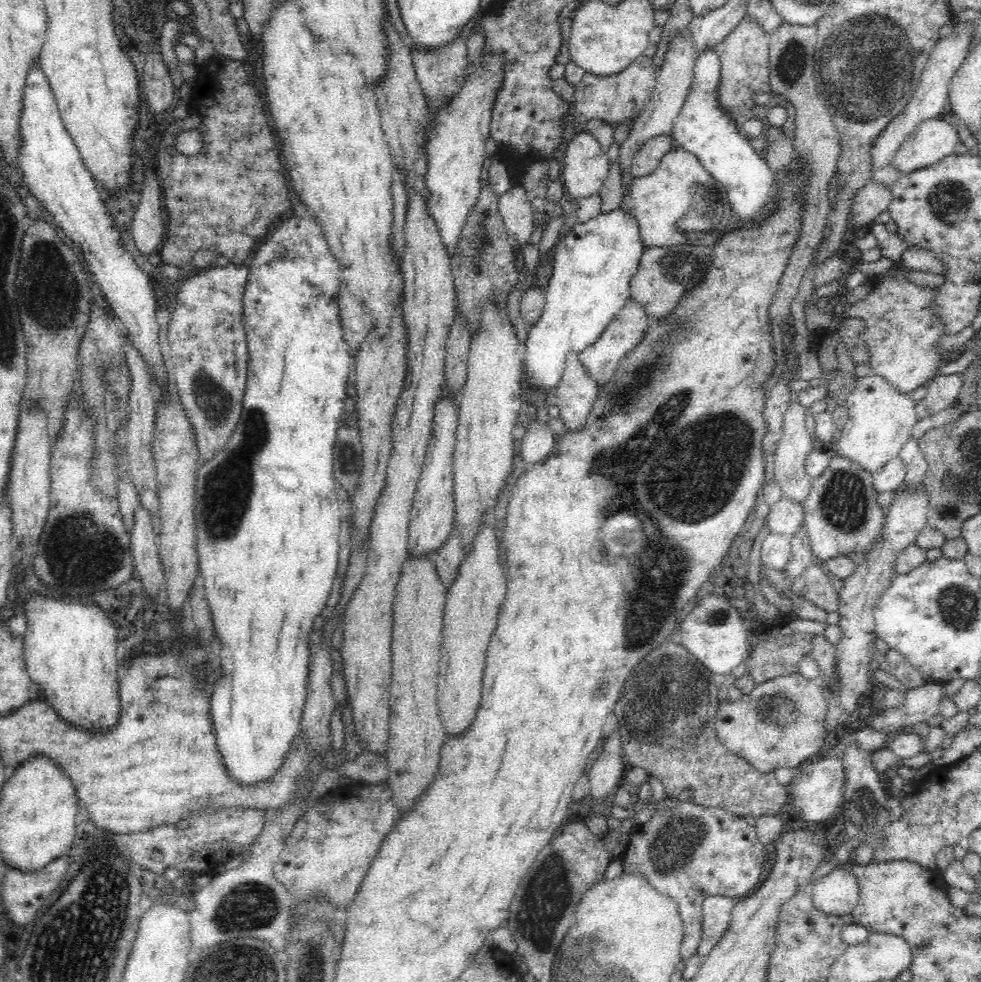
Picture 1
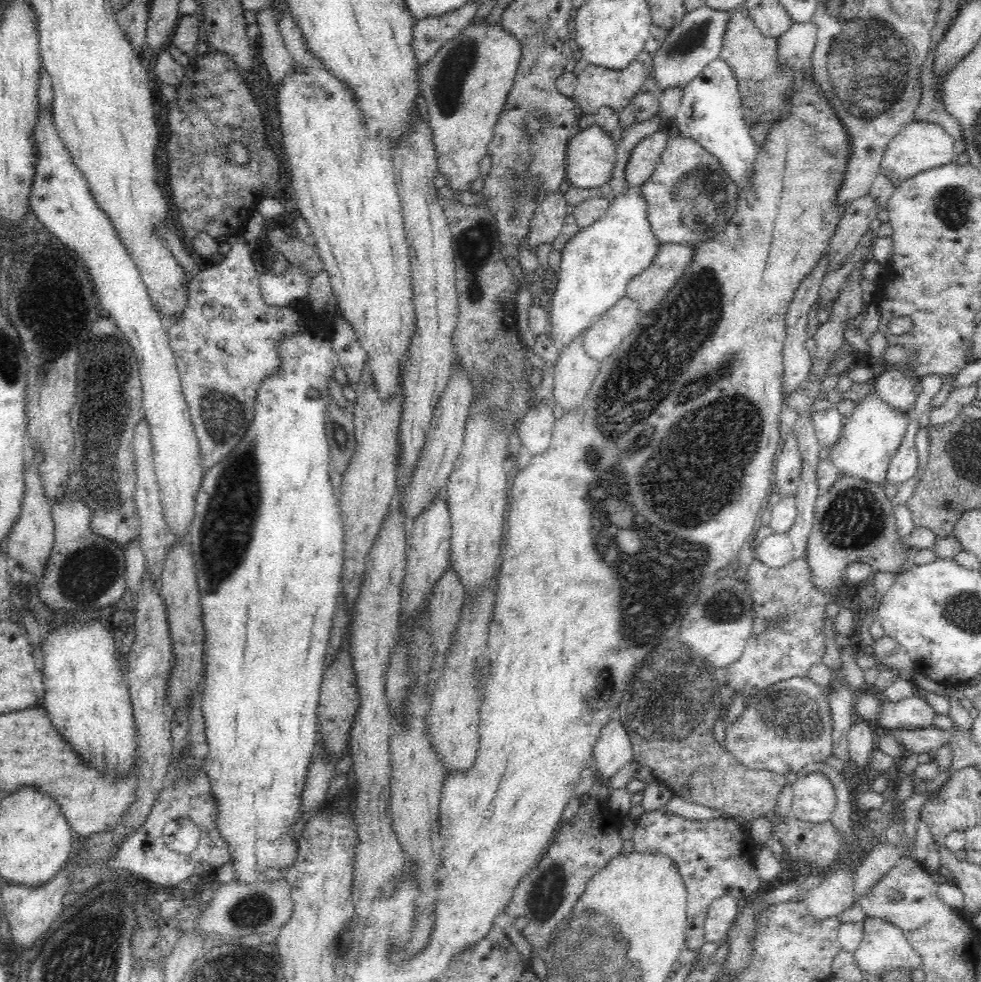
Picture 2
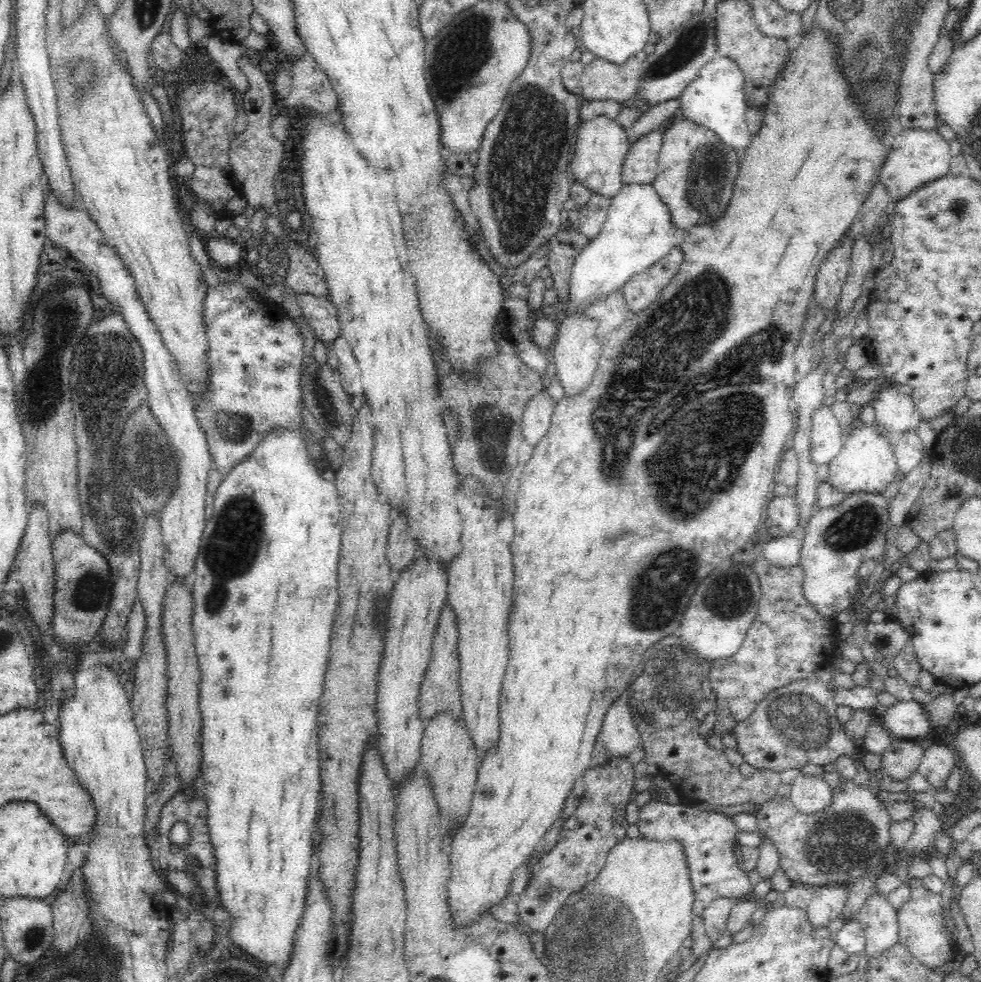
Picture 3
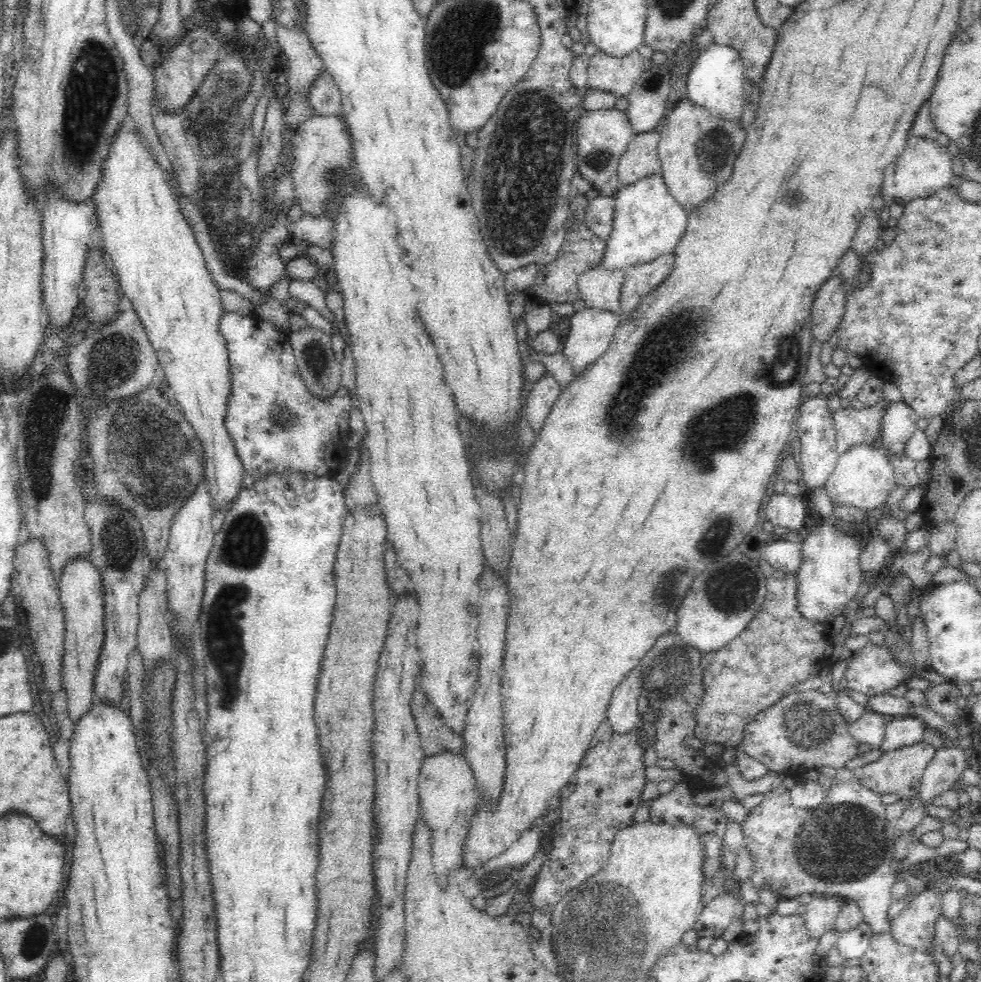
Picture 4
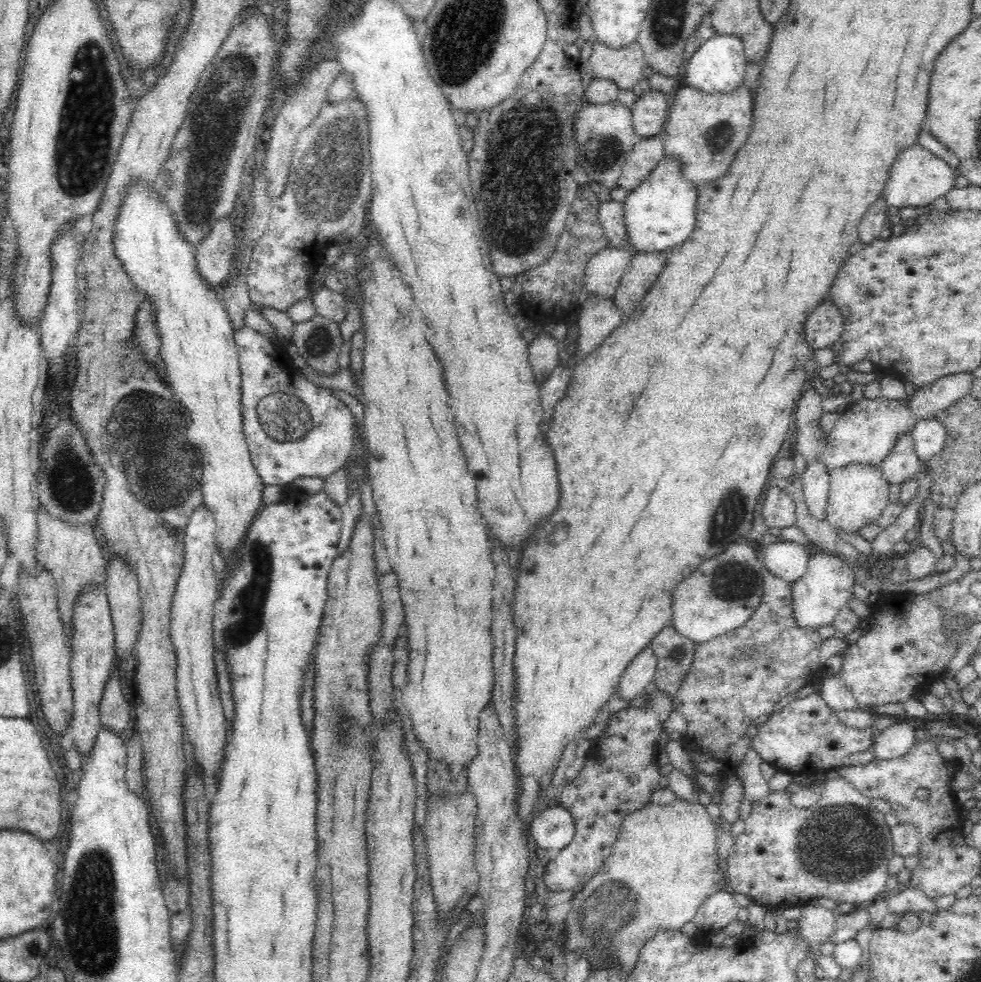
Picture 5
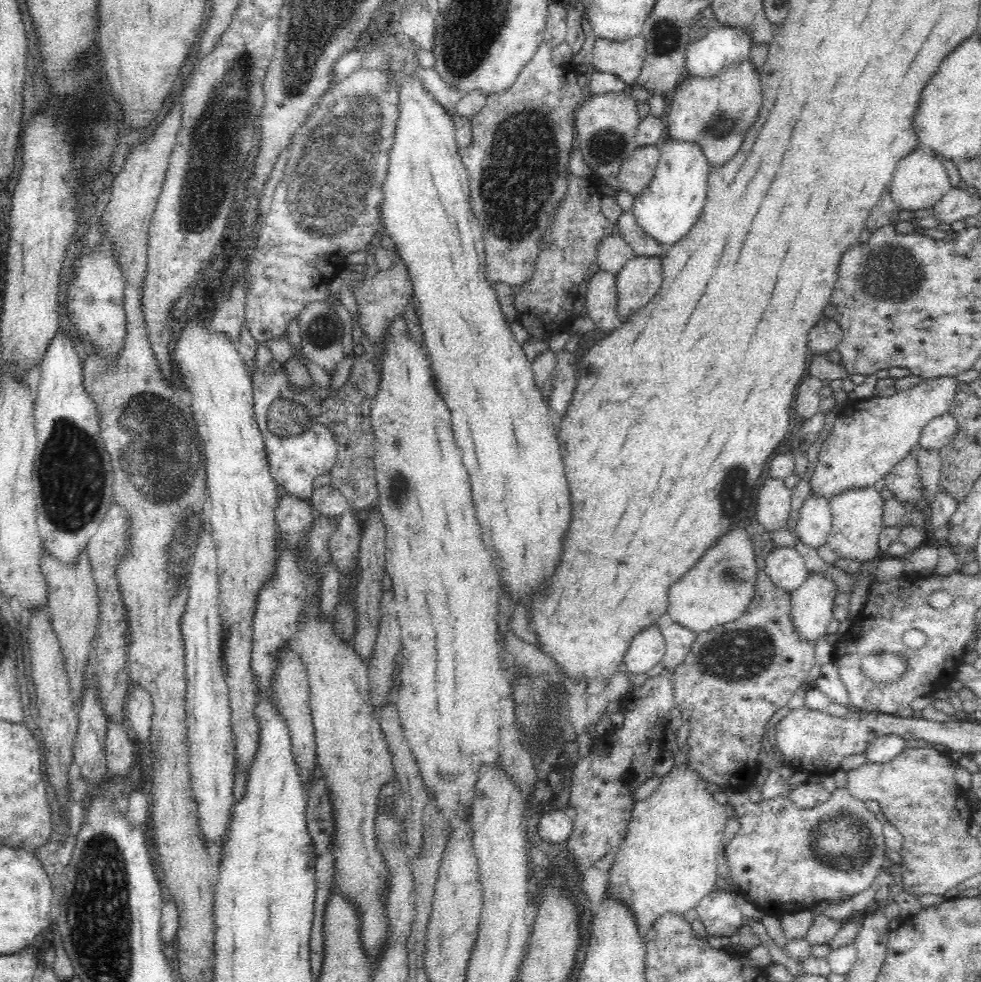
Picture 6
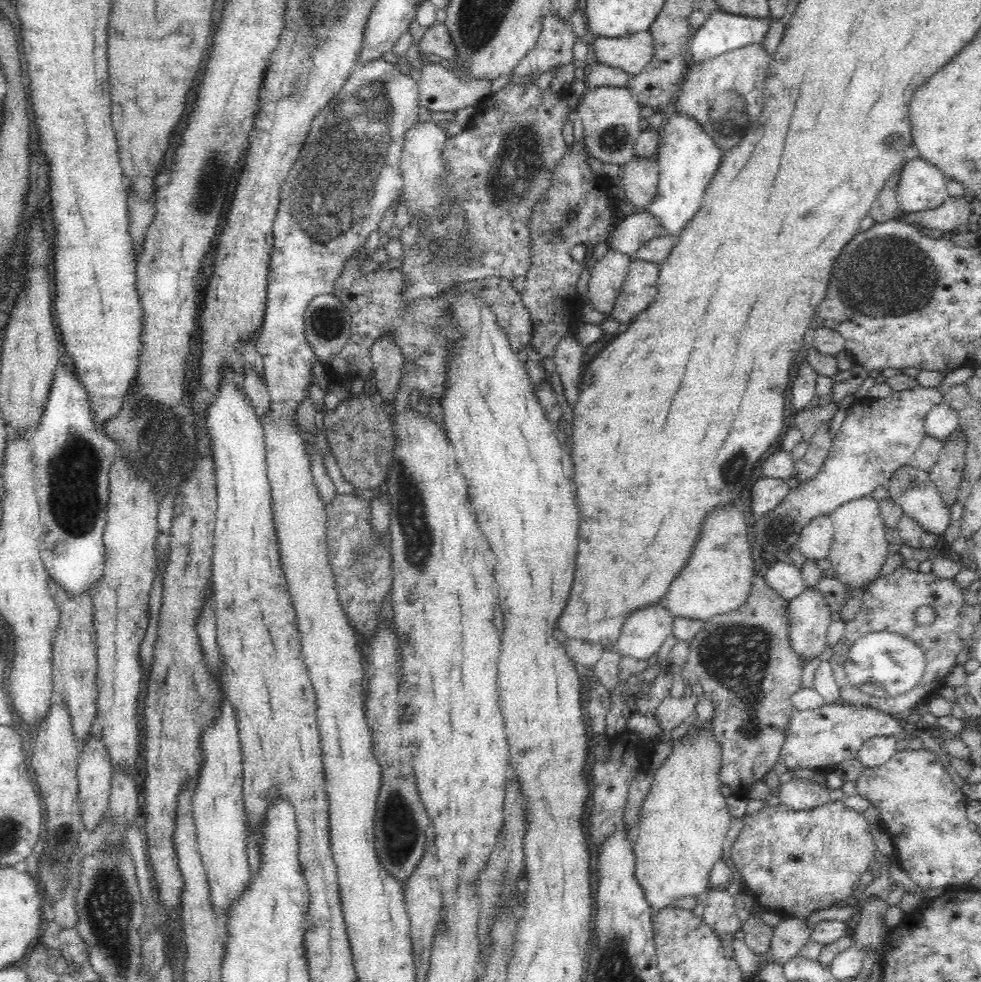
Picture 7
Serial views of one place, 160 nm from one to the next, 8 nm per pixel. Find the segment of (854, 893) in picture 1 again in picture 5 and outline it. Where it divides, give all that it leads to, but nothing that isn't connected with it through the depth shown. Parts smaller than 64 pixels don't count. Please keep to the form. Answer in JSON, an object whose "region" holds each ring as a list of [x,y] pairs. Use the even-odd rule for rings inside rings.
{"region":[[[805,904],[802,915],[798,918],[800,935],[812,946],[820,946],[829,941],[837,924],[833,910]]]}

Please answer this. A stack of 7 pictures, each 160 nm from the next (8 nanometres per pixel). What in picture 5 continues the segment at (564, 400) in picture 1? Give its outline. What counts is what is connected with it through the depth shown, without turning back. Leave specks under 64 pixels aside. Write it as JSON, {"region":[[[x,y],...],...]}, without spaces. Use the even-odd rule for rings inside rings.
{"region":[[[589,296],[575,322],[579,334],[574,355],[584,358],[593,353],[621,325],[623,318],[613,299]]]}

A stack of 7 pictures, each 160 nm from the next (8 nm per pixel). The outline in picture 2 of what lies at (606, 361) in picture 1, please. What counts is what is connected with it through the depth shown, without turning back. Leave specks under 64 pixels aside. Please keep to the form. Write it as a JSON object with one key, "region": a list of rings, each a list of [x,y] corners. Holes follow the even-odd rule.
{"region":[[[626,296],[607,310],[584,333],[582,346],[598,364],[610,356],[622,341],[637,327],[643,314],[639,304]]]}

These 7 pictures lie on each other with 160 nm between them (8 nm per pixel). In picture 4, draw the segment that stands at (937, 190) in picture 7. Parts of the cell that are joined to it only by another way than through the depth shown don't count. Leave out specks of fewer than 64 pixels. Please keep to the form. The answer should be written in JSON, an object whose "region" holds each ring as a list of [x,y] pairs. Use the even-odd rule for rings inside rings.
{"region":[[[909,135],[902,154],[885,168],[880,193],[886,207],[891,204],[904,205],[914,198],[928,198],[940,188],[949,186],[953,175],[952,156],[946,146],[931,138]]]}

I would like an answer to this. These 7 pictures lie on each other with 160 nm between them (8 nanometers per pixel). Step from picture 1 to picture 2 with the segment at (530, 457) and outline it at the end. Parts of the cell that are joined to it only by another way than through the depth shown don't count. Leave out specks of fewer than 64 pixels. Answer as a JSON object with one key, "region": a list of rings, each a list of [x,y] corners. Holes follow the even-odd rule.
{"region":[[[537,401],[519,421],[517,433],[521,445],[533,456],[546,452],[551,444],[555,424],[552,409],[552,403]]]}

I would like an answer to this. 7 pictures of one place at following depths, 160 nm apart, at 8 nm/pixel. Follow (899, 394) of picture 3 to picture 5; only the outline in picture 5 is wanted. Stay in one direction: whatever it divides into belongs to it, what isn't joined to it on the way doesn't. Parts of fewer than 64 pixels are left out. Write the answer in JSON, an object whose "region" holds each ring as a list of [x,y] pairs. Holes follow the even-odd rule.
{"region":[[[904,432],[904,435],[896,440],[895,446],[879,466],[882,469],[882,475],[892,486],[899,486],[900,482],[919,474],[922,464],[915,454],[911,432]]]}

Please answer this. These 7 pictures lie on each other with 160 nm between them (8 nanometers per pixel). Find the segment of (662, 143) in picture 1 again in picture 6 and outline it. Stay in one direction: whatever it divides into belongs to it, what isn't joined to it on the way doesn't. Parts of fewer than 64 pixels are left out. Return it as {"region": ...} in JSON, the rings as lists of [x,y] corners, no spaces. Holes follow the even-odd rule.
{"region":[[[660,144],[639,146],[623,161],[617,174],[621,188],[634,197],[650,184],[656,170]]]}

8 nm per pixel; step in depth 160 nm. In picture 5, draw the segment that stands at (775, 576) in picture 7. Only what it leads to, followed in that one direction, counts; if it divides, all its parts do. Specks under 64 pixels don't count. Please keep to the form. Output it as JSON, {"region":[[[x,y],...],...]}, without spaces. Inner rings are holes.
{"region":[[[780,540],[761,551],[764,557],[762,565],[784,581],[793,584],[808,569],[809,554],[796,542]]]}

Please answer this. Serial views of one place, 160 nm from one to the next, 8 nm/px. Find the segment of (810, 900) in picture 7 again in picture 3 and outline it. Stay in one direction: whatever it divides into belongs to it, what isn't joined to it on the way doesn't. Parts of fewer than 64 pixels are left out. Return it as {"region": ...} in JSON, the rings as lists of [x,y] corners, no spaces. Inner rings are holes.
{"region":[[[842,754],[834,760],[838,772],[842,775],[848,786],[840,792],[836,792],[834,804],[824,807],[816,814],[802,814],[795,809],[788,798],[774,795],[770,800],[761,803],[757,807],[757,822],[764,838],[770,838],[779,852],[779,868],[784,870],[786,876],[793,884],[801,884],[810,888],[817,888],[832,884],[854,884],[860,876],[866,876],[876,870],[876,866],[882,862],[882,856],[886,854],[891,837],[888,833],[890,826],[890,814],[886,806],[874,795],[874,790],[862,789],[858,782],[854,782],[856,776],[856,762],[852,755]],[[872,892],[855,919],[865,933],[866,945],[862,954],[870,960],[899,943],[897,909],[888,903],[886,896]]]}

